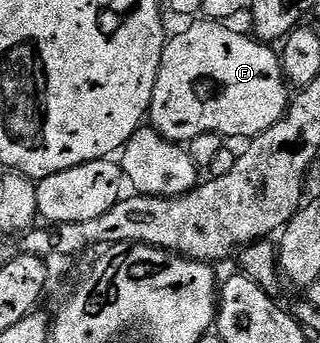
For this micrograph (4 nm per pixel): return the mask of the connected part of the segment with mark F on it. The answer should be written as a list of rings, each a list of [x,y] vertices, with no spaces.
[[[202,20],[203,22],[195,22],[192,26],[184,28],[180,34],[172,33],[168,37],[167,45],[163,47],[163,55],[161,56],[161,68],[157,72],[157,84],[153,88],[153,100],[151,101],[151,109],[149,111],[150,125],[155,127],[157,132],[161,132],[170,140],[180,144],[189,144],[197,136],[205,136],[206,134],[221,134],[224,139],[243,138],[242,140],[250,140],[259,134],[265,133],[269,128],[273,128],[273,124],[277,124],[277,120],[283,118],[283,113],[289,105],[289,83],[287,77],[283,74],[283,69],[279,63],[278,53],[270,45],[264,44],[254,37],[246,38],[243,34],[238,34],[235,30],[230,30],[230,25],[224,24],[219,20]]]

